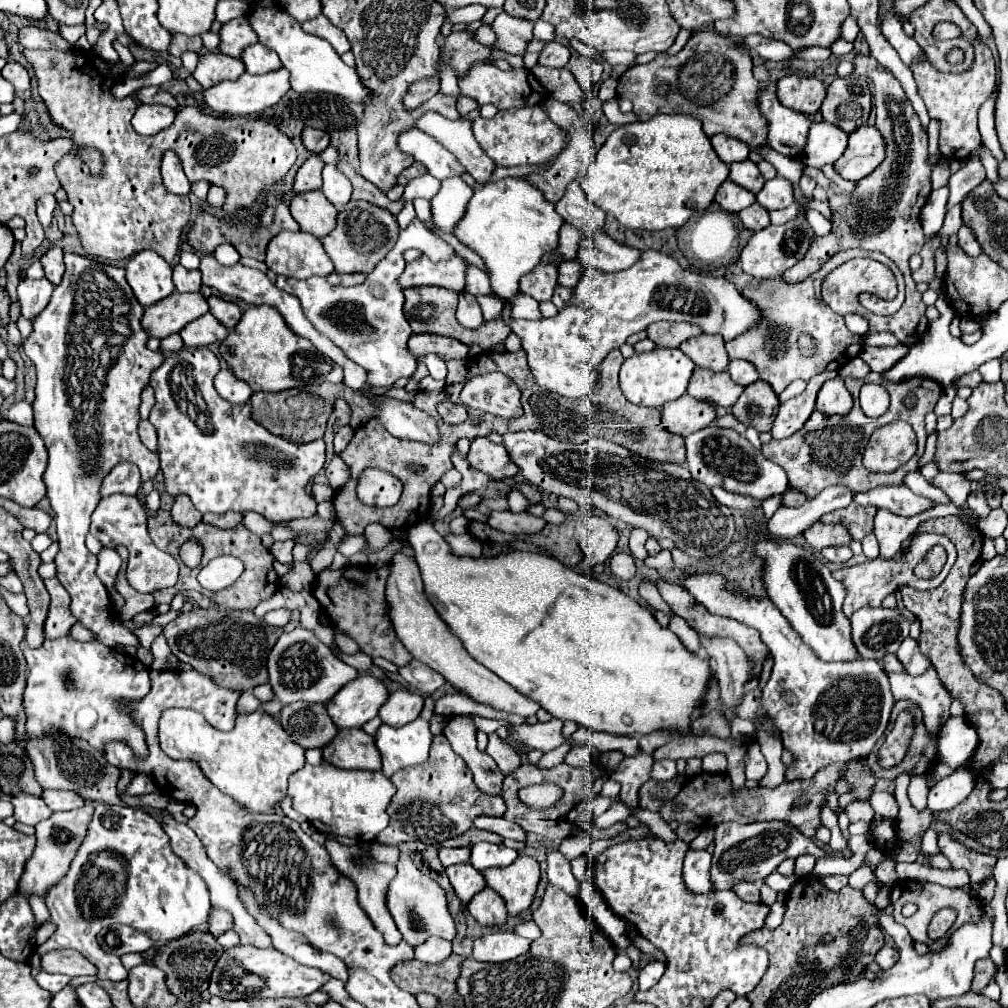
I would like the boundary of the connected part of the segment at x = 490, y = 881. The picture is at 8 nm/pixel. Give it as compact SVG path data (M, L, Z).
M519 855L509 867L495 867L483 871L487 887L499 893L511 917L527 911L535 899L539 885L539 863L533 857Z

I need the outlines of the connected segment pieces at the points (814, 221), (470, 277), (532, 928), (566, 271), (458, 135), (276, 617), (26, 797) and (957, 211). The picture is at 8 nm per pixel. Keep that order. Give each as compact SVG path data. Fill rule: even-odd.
M809 211L807 221L813 225L817 235L827 235L827 231L831 231L831 221L827 221L819 211Z
M469 263L467 267L467 277L465 277L465 289L471 295L477 293L491 293L491 285L489 285L489 277L485 271L481 271L477 265Z
M533 920L519 923L519 925L515 927L514 932L520 936L527 937L527 939L531 939L531 941L535 941L541 934L539 927L535 925L535 921Z
M577 259L575 261L561 261L561 265L559 265L559 283L561 285L567 285L573 289L579 283L581 275L583 275L583 267Z
M427 111L425 115L421 115L415 121L413 127L423 133L429 133L445 149L449 149L477 183L487 183L491 171L495 169L495 163L489 161L487 155L483 153L483 149L477 145L473 133L471 133L469 119L461 117L457 121L451 121L435 111Z
M287 609L269 611L267 613L267 623L279 623L279 627L283 627L289 621L289 615L291 615L291 611L287 611Z
M19 793L11 799L13 807L15 807L15 819L19 823L25 823L25 825L37 825L39 821L51 817L51 809L45 805L45 801L41 797L35 797L35 795L29 795L29 793Z
M955 205L953 209L947 211L947 215L945 215L945 223L943 223L939 235L945 237L945 239L949 239L951 235L955 235L955 233L959 231L961 225L963 225L963 221L961 221L961 205Z

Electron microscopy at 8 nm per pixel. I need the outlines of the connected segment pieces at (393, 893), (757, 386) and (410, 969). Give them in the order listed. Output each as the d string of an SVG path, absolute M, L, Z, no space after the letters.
M405 853L401 855L401 859L397 863L397 877L389 885L387 907L397 923L397 929L403 935L403 941L407 941L409 945L419 945L431 935L443 937L447 941L453 941L457 935L453 917L447 907L445 891L433 879L423 875Z
M755 381L745 387L743 395L733 405L733 415L745 427L753 427L757 431L771 431L775 421L779 401L771 385L767 381Z
M451 953L445 961L441 963L421 963L415 959L397 963L391 969L391 977L397 987L409 993L419 993L427 991L439 997L441 1001L453 1001L455 1005L463 1005L463 999L457 995L455 989L455 979L459 975L459 965L463 957Z

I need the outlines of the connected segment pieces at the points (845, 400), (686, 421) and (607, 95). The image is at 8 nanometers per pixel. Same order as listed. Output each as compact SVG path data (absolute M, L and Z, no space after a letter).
M841 377L823 383L817 395L817 409L825 415L845 415L853 407L853 397Z
M687 393L679 401L669 401L661 411L661 425L671 433L687 437L703 427L709 427L715 421L715 407L707 401L691 399Z
M614 77L607 78L600 86L599 98L602 103L616 97L617 95L618 79Z

